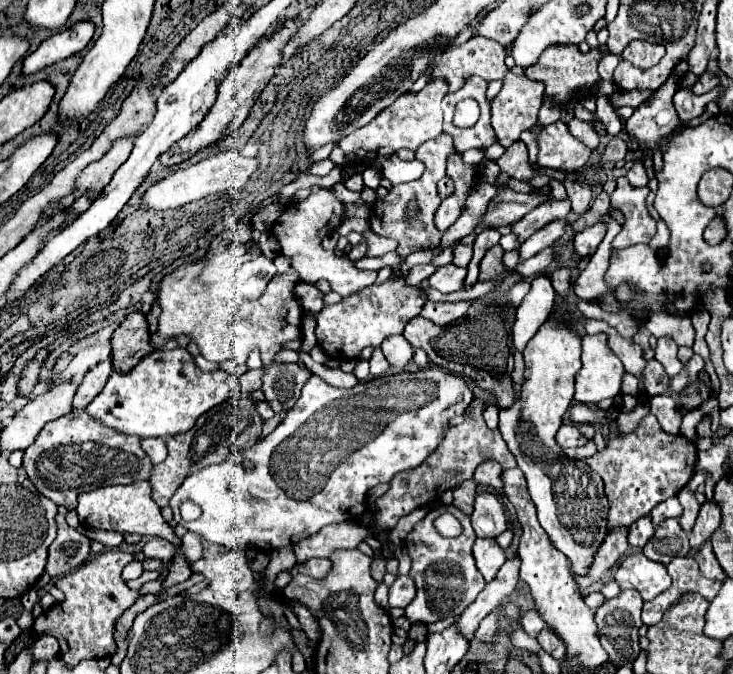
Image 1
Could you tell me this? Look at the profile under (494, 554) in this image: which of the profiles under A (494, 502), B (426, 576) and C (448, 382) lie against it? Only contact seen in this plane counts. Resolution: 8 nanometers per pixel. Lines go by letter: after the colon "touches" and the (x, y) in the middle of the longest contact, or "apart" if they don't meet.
A: touches (486, 537)
B: touches (475, 563)
C: apart

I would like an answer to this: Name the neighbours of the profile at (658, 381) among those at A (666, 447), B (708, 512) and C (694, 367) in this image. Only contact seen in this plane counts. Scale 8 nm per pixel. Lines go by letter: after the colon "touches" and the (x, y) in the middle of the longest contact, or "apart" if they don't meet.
A: apart
B: apart
C: apart

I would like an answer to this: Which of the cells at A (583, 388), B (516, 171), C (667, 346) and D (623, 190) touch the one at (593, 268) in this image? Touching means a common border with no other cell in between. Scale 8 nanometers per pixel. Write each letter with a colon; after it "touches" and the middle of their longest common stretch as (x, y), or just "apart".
A: apart
B: apart
C: apart
D: touches (614, 237)

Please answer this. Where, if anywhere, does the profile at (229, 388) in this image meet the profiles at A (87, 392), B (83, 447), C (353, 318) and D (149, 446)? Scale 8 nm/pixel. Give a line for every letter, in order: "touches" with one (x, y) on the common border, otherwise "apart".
A: touches (97, 395)
B: touches (108, 426)
C: apart
D: touches (153, 437)

